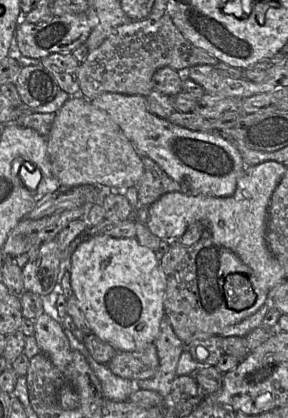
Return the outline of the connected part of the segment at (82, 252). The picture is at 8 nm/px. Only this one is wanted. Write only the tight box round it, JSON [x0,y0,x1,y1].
[71,235,166,351]

